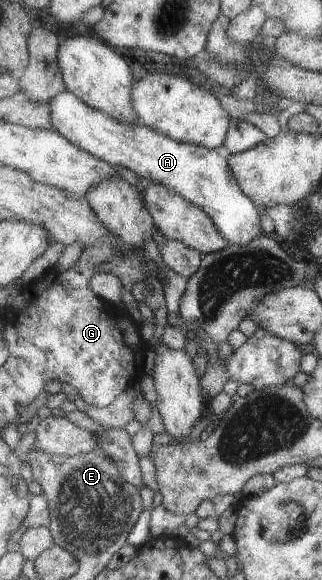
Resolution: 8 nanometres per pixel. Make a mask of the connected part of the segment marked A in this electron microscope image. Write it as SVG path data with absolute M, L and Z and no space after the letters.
M63 91L50 101L52 108L53 129L66 136L73 144L79 145L83 150L133 171L138 177L146 177L153 182L167 186L168 189L178 192L182 197L200 206L214 220L223 236L230 240L230 244L247 244L256 236L261 235L261 212L259 206L246 195L239 186L238 178L231 170L227 152L223 149L210 149L203 145L173 140L170 136L156 131L150 126L137 123L124 123L104 110L93 108L82 101L75 93Z

